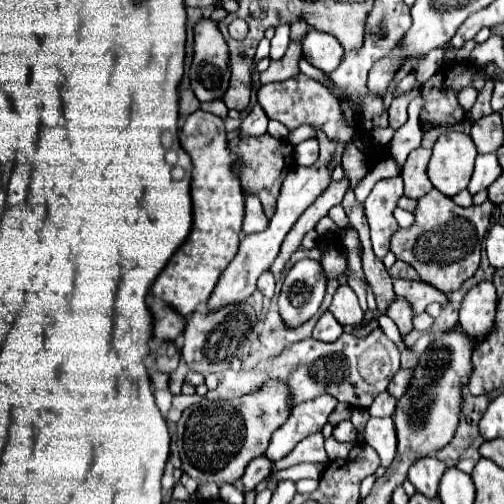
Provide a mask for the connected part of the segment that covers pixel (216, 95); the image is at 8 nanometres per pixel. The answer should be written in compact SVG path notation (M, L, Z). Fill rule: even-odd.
M200 19L194 25L194 59L190 65L190 83L198 101L220 99L228 89L228 45L212 19Z

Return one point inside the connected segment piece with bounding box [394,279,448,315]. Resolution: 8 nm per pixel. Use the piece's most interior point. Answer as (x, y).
(419, 294)

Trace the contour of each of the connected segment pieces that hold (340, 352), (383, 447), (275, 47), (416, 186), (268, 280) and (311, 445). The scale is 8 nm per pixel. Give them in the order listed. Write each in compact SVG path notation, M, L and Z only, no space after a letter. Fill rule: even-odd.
M376 329L366 339L356 339L350 333L342 333L334 343L316 341L312 337L294 343L290 349L282 351L272 359L266 369L228 369L218 375L218 397L232 399L258 391L264 383L278 379L288 383L290 407L298 403L316 399L318 395L332 395L340 403L356 409L368 409L376 395L386 391L392 375L400 369L400 351L386 339L386 335Z
M370 417L364 429L364 441L380 455L384 467L388 467L396 455L396 429L392 417Z
M290 25L276 27L276 35L274 35L272 47L270 47L270 59L282 59L282 55L288 49L288 43L290 43Z
M418 147L408 155L408 159L402 167L402 173L400 173L400 177L404 179L404 195L406 197L420 199L432 189L432 183L426 175L428 159L430 159L430 149L424 149L424 147Z
M266 271L260 279L258 279L258 291L264 297L274 297L274 277L270 271Z
M314 433L314 435L308 435L306 439L302 439L284 459L280 459L272 465L272 473L280 471L280 469L286 469L290 465L296 465L296 463L304 463L304 461L320 463L320 465L326 465L330 461L330 459L326 459L322 433Z

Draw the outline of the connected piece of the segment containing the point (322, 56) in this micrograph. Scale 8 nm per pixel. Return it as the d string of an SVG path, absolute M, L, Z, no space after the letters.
M310 29L304 37L302 53L314 67L318 67L326 75L330 75L336 69L336 65L340 65L340 57L342 57L344 49L334 39L334 35Z

